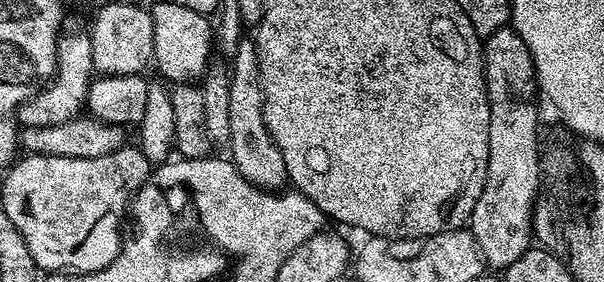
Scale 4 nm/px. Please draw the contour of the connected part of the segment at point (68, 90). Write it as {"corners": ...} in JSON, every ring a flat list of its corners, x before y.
{"corners":[[64,31,59,37,59,64,55,68,51,83,34,98,19,105,17,119,20,125,23,128,44,128,76,119,84,111,94,72,90,35,86,31]]}

